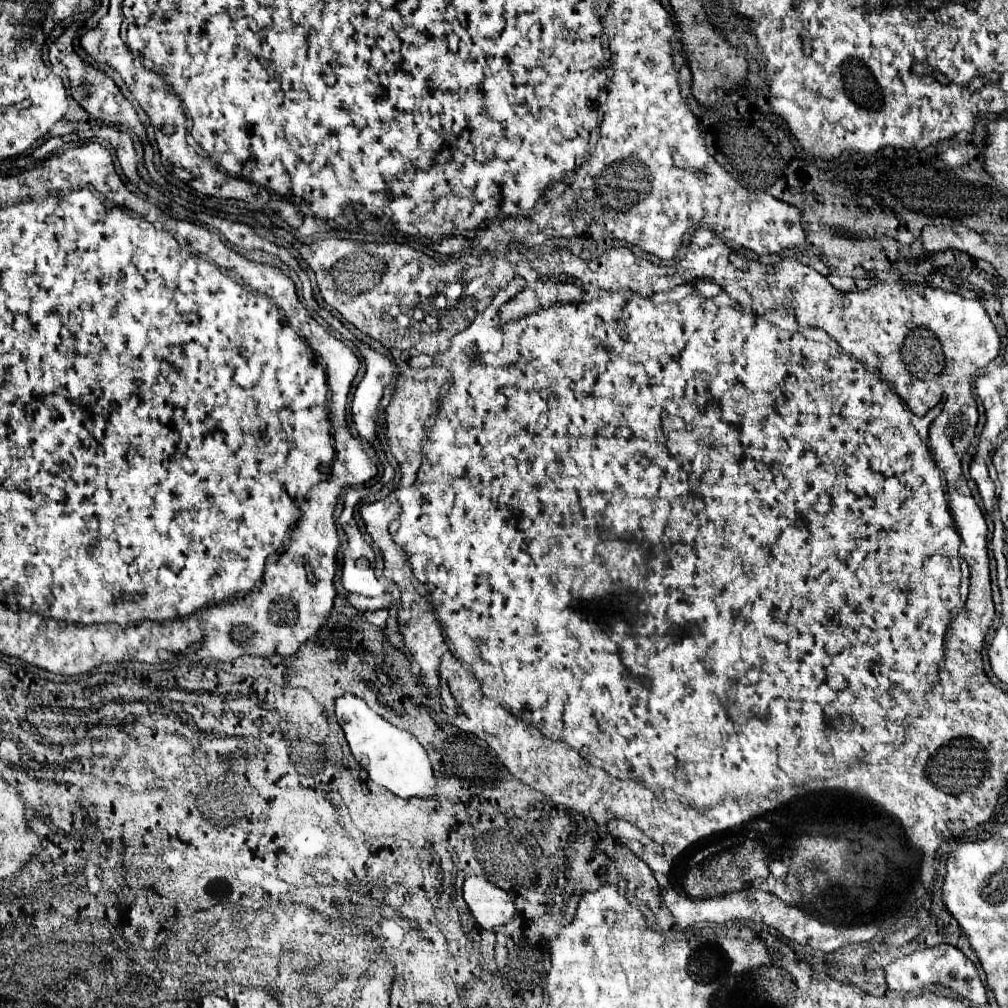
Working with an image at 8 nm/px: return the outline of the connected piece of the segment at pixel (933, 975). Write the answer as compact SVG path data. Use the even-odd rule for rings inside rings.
M938 945L938 947L930 947L930 949L918 949L906 957L896 959L894 963L890 963L886 969L886 983L890 991L918 991L924 989L928 985L944 985L950 987L952 991L956 991L958 995L966 997L968 1001L972 1001L974 1005L984 1005L986 1003L986 989L978 977L978 971L974 967L974 963L956 947L952 945Z

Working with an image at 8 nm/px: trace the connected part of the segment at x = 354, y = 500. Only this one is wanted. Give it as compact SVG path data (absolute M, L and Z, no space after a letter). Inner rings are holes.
M350 489L346 493L348 507L340 515L342 529L348 537L348 549L344 553L344 567L342 567L342 585L348 593L360 593L366 597L380 597L388 591L388 585L382 583L376 575L374 567L374 551L372 547L362 539L362 533L356 527L354 521L354 507L360 503L362 497L366 497L368 491Z

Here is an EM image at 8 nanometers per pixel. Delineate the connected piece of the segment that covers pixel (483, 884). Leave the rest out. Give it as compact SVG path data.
M468 875L464 881L464 901L482 929L504 925L516 913L512 897L506 891L476 875Z

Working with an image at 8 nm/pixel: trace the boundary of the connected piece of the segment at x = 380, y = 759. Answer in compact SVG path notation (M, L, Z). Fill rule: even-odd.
M344 695L336 699L336 717L342 731L346 729L344 735L354 759L360 763L360 767L366 769L374 783L406 799L436 795L436 775L432 761L414 735L388 723L356 695Z

